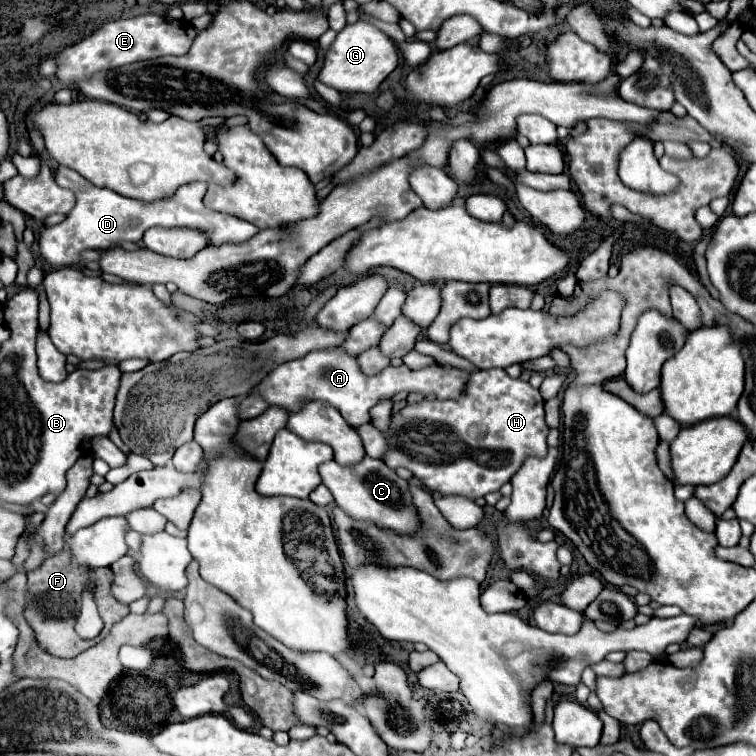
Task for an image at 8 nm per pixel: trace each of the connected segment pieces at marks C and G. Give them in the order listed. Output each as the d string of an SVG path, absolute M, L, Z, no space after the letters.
M366 457L362 463L354 467L342 467L336 461L322 463L320 475L324 485L332 491L336 505L350 515L352 519L372 521L374 525L382 525L386 529L396 531L398 535L414 535L420 531L420 517L412 503L412 493L408 481L413 477L408 469L390 469L384 461Z
M356 21L354 25L346 25L326 51L324 67L318 79L338 91L346 93L376 93L380 83L396 69L398 65L398 49L394 41L384 35L378 27Z

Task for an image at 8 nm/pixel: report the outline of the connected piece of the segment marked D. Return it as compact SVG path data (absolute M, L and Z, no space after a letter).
M60 165L56 169L56 183L60 187L74 191L74 195L78 199L74 209L66 215L66 219L62 223L58 223L54 227L42 225L42 229L40 229L42 257L50 265L56 265L56 267L78 265L82 253L90 251L90 249L106 251L106 249L118 247L122 241L140 243L146 229L150 229L154 225L160 225L160 227L198 227L200 231L210 233L210 245L228 243L228 241L242 243L260 231L258 227L254 227L248 221L206 209L202 203L202 197L204 197L202 181L182 185L176 189L174 195L158 199L154 203L130 199L130 197L124 197L112 189L104 189L104 187L100 189L100 187L92 185L90 181L86 181L80 173L76 173L70 167L64 167L64 165Z

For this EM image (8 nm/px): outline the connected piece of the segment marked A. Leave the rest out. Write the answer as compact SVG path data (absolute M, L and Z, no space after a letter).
M334 347L328 351L312 351L302 359L294 359L290 363L282 363L278 371L268 375L254 391L258 391L270 405L282 405L290 411L298 411L306 401L324 401L340 411L350 427L360 427L370 421L370 409L384 401L392 399L396 393L422 393L424 397L434 395L438 399L460 399L462 391L466 391L470 373L452 365L432 363L422 369L408 369L406 365L392 367L388 365L376 375L364 375L358 357L346 353L342 347Z

